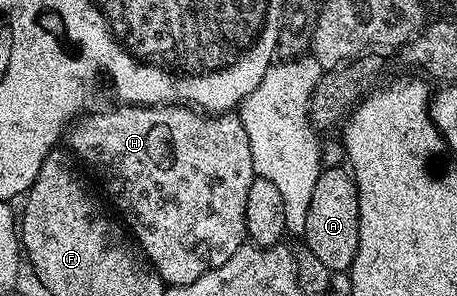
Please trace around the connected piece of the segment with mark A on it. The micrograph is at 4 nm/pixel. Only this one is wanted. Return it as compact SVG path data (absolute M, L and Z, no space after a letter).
M340 167L321 170L314 185L302 237L305 237L304 245L329 271L351 270L360 244L360 196L355 178L347 170Z

